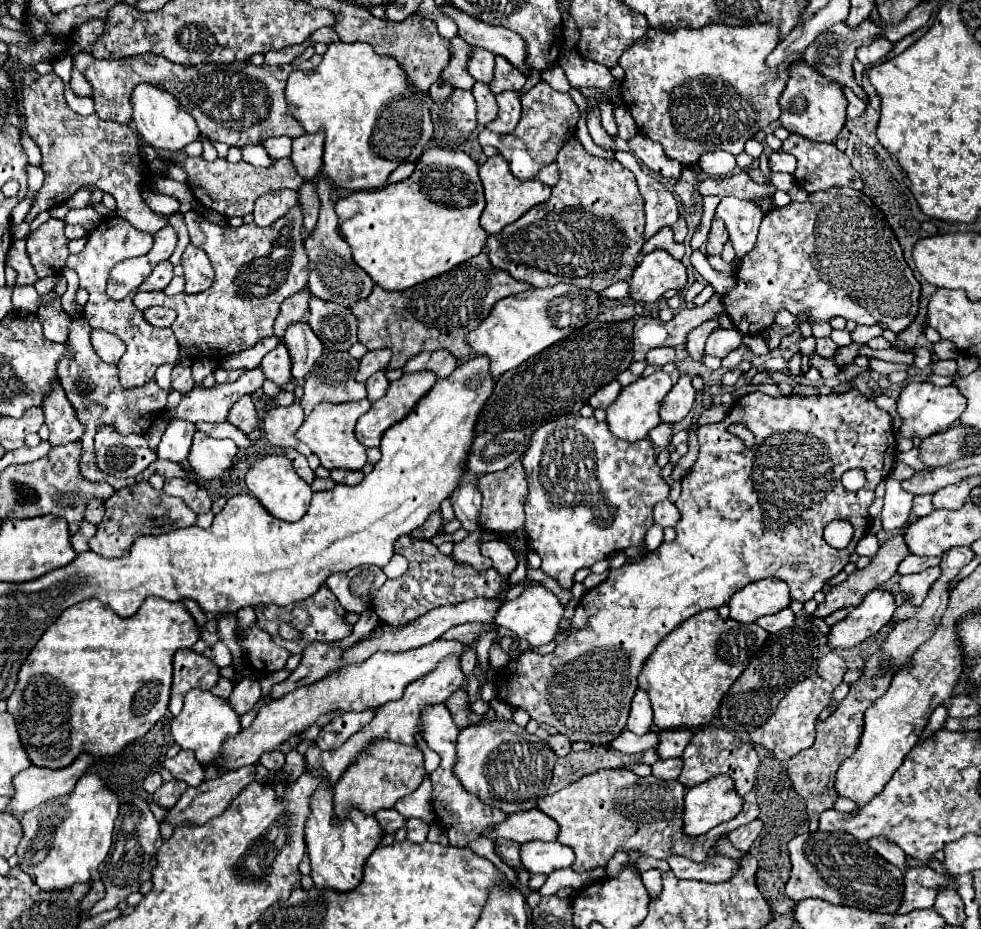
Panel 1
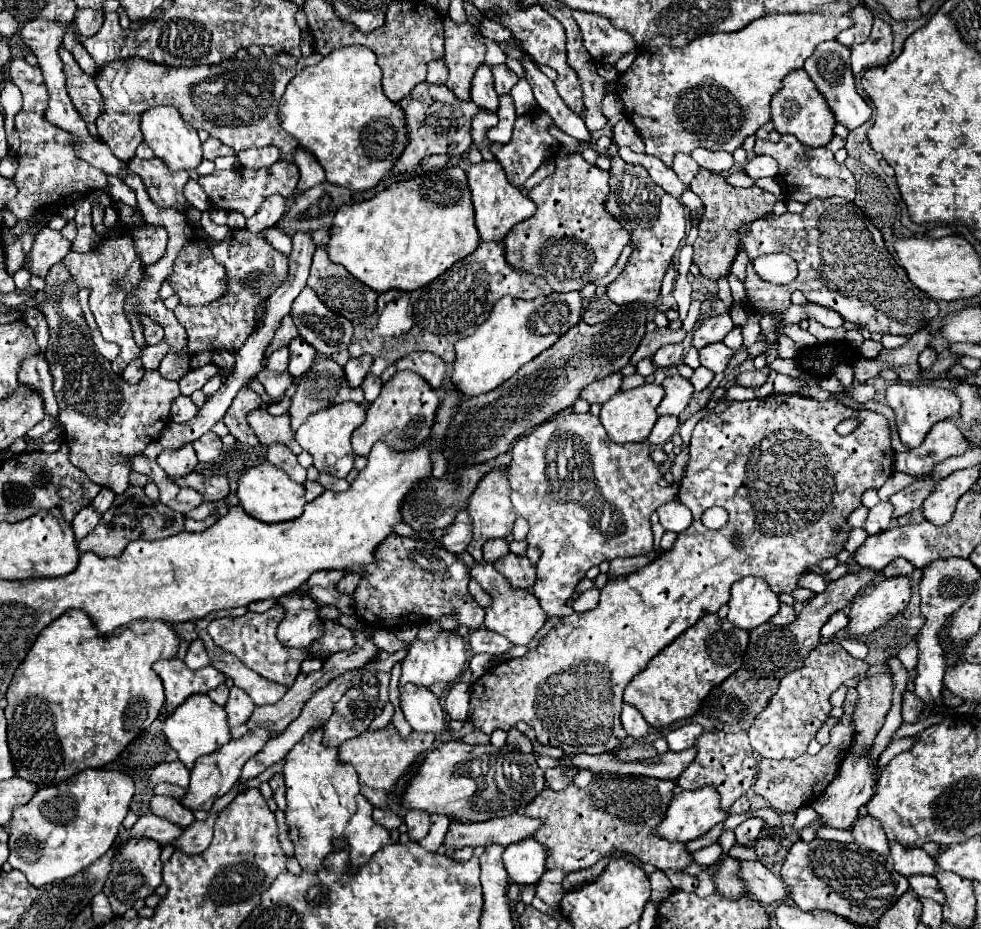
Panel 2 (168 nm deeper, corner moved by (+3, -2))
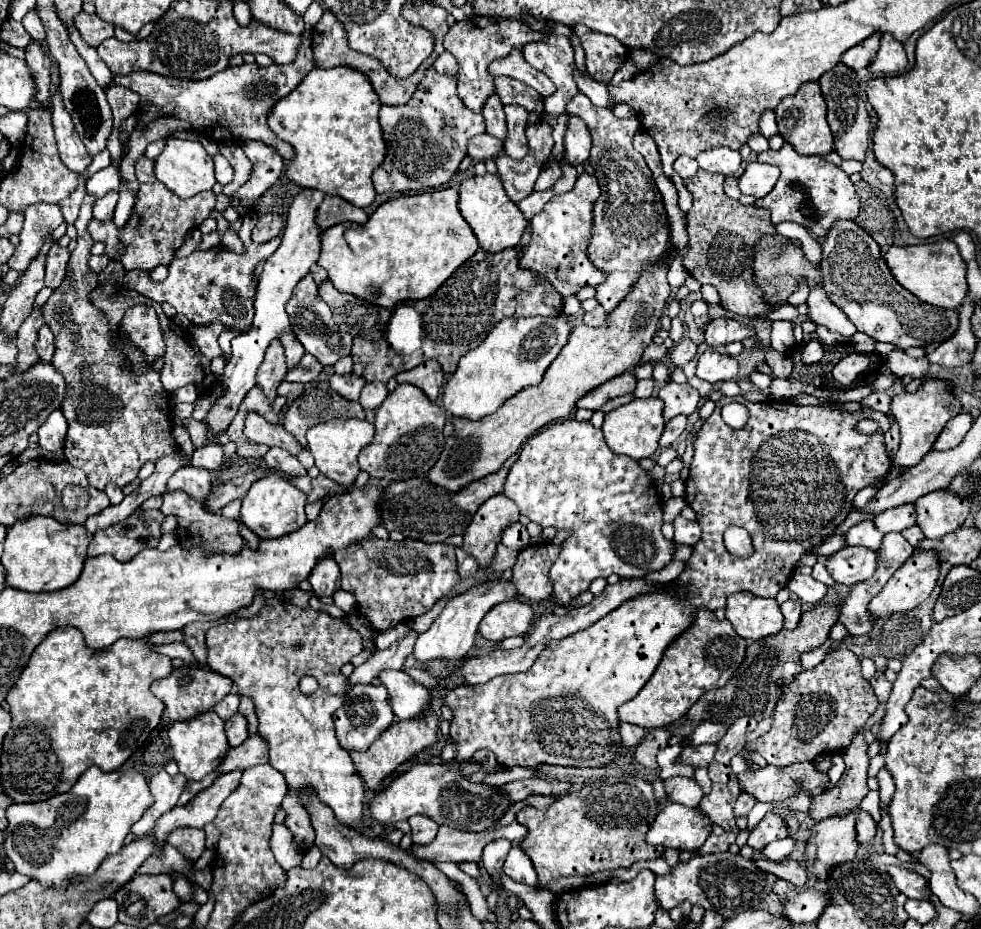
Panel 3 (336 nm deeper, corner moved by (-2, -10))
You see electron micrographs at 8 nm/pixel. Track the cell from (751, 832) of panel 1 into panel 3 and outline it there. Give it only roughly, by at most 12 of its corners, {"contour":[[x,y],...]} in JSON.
{"contour":[[766,813],[750,831],[748,845],[762,851],[788,837],[786,815]]}

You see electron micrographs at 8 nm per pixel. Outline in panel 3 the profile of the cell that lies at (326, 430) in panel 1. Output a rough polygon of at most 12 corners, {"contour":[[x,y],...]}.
{"contour":[[368,421],[318,423],[306,433],[320,473],[350,487]]}

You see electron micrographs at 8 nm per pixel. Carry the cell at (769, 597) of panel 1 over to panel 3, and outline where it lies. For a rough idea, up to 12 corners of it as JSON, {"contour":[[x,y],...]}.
{"contour":[[730,595],[726,619],[746,641],[776,635],[776,599]]}

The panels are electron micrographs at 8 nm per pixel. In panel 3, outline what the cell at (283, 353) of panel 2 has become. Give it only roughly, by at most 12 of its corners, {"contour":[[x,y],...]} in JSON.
{"contour":[[292,331],[278,337],[288,369],[296,367],[306,349]]}

